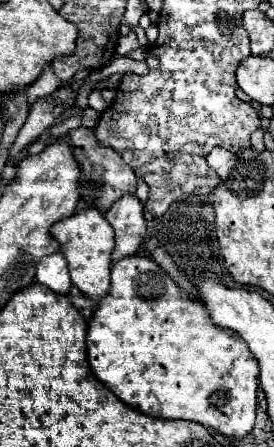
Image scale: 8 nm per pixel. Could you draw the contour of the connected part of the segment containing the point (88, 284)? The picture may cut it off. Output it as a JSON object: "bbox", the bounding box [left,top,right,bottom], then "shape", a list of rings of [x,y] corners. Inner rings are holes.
{"bbox":[51,208,113,300],"shape":[[[87,208],[79,214],[59,220],[51,226],[51,234],[59,240],[63,256],[69,264],[71,282],[89,298],[101,300],[111,286],[111,250],[113,250],[113,228],[107,222],[105,214],[97,208]]]}

